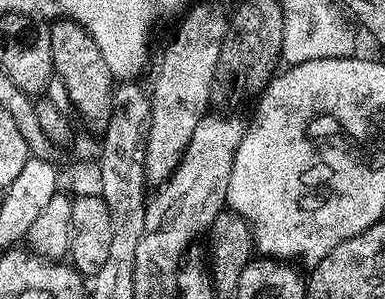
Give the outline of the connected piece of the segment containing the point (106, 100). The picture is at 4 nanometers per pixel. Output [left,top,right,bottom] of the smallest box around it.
[50,18,114,126]

